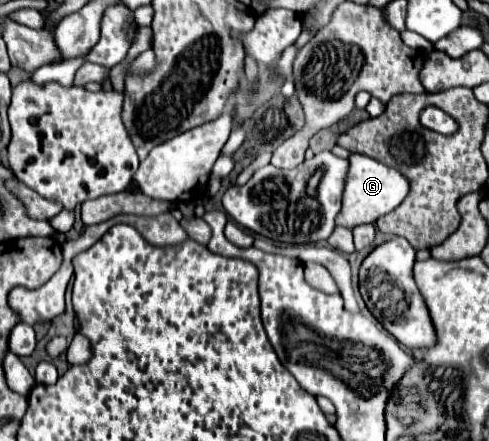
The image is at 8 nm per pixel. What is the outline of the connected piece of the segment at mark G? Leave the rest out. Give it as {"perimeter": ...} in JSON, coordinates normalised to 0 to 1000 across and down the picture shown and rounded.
{"perimeter":[[[716,351],[712,392],[708,392],[708,410],[703,410],[699,474],[687,492],[687,510],[720,519],[740,506],[769,506],[769,497],[777,488],[806,478],[826,456],[830,442],[834,442],[834,410],[810,383],[781,374],[777,365],[748,356],[748,351]]]}

